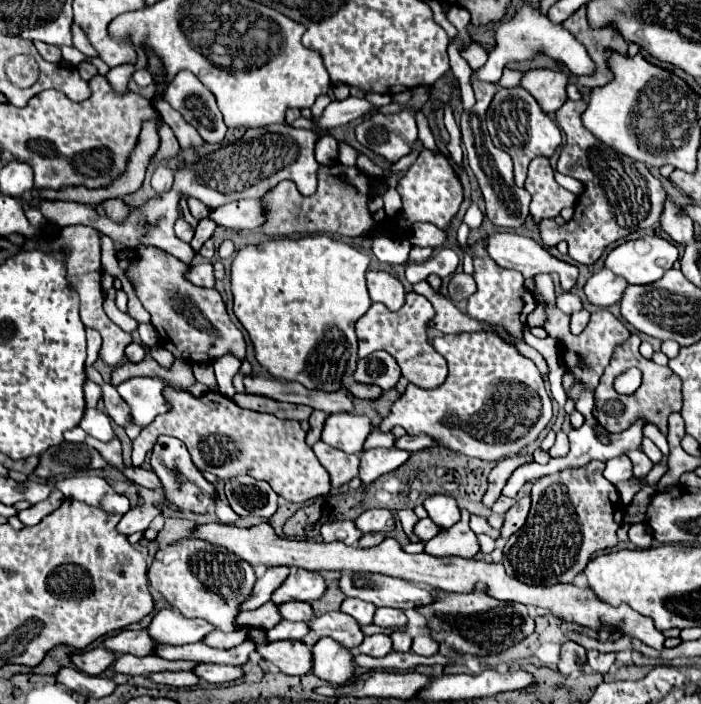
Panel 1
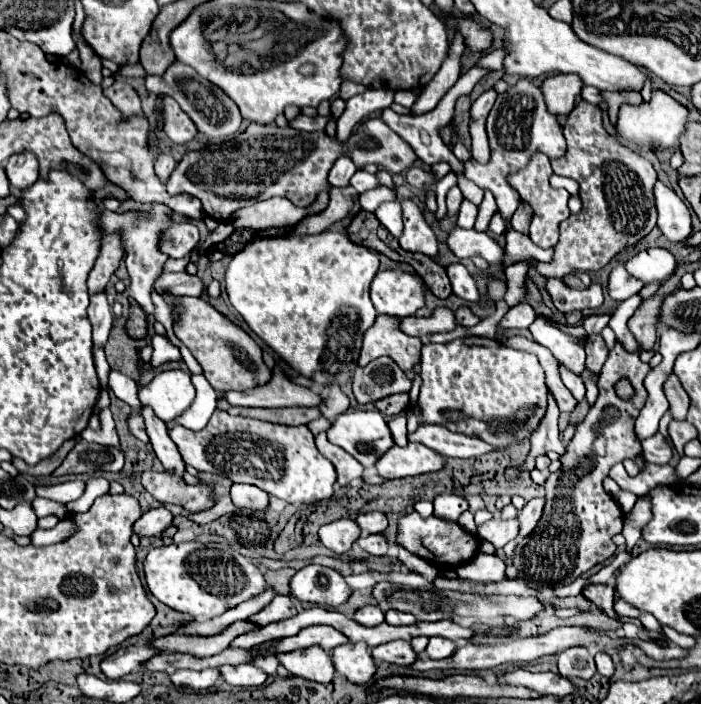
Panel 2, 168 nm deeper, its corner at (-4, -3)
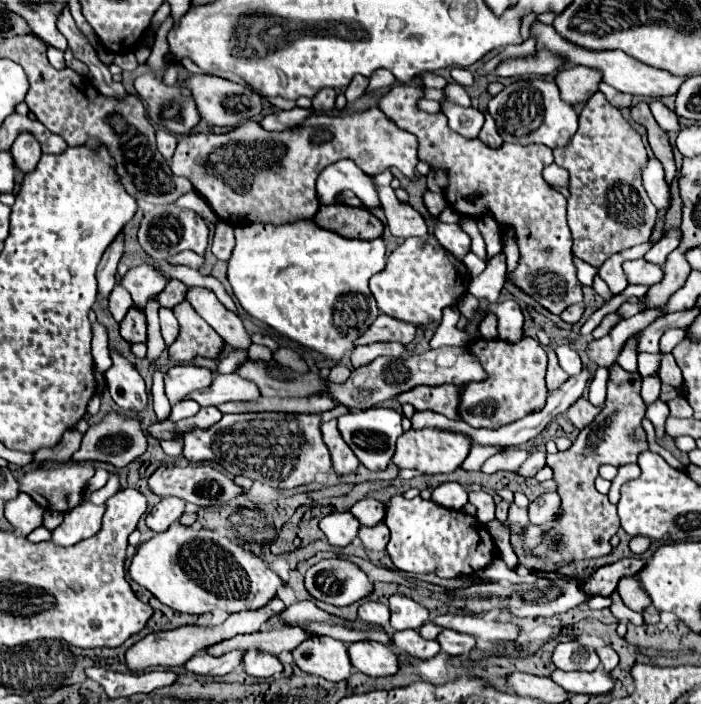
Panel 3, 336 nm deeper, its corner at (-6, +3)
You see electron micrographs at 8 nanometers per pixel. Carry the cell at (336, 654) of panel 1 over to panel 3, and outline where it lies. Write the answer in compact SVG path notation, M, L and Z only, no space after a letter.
M355 642L349 644L349 656L355 670L379 678L379 676L393 676L399 670L399 658L391 646L381 642Z

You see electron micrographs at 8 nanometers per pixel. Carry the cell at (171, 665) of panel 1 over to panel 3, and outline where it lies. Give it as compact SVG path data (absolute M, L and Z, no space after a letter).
M289 626L289 628L273 628L267 632L253 632L249 636L235 636L229 640L223 640L221 644L215 644L211 648L207 648L207 652L211 656L221 656L229 650L263 650L263 652L271 652L271 654L279 654L283 650L295 650L303 640L307 640L309 636L297 628L297 626Z

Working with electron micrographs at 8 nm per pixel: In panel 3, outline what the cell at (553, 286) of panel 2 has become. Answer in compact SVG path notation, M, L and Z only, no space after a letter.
M397 84L379 100L377 106L397 128L417 136L419 160L427 162L431 170L443 170L447 174L449 184L445 188L445 200L455 212L459 212L461 216L469 216L469 218L483 218L491 214L501 230L505 228L513 230L521 258L517 262L517 268L507 274L507 282L515 284L519 290L529 294L551 314L561 314L567 306L581 302L583 292L581 292L581 282L577 280L577 268L573 264L573 252L571 252L573 238L571 238L571 232L567 226L567 214L565 214L567 200L565 196L549 188L549 184L541 176L541 170L553 162L551 148L541 146L541 144L529 144L529 146L503 144L501 148L495 150L483 144L481 140L467 140L447 126L447 118L443 112L427 114L417 108L417 102L423 98L423 94L425 94L423 86Z

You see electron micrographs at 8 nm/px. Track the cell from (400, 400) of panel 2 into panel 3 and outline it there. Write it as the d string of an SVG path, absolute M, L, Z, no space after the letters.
M443 384L443 386L417 386L397 398L401 404L409 402L415 410L433 410L451 420L453 418L459 420L457 416L459 396L461 396L461 386Z

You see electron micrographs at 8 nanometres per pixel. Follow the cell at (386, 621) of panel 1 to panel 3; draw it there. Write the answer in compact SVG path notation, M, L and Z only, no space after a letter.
M393 594L389 598L389 608L393 630L419 630L429 620L429 610L403 594Z

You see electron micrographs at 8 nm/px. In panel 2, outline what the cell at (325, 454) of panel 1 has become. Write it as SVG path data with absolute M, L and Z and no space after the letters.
M321 432L319 436L315 436L315 444L317 450L331 460L331 464L337 470L337 484L339 486L347 486L351 480L357 480L363 476L363 466L359 466L359 462L355 462L355 458L351 458L347 452L343 452L339 446L331 444L325 436L325 432Z

